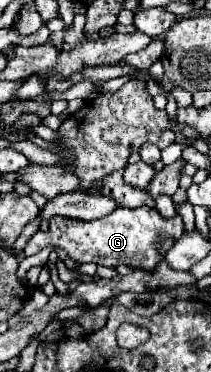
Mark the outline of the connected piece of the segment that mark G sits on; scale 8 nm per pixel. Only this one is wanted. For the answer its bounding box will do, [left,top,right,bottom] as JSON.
[24,207,184,269]

